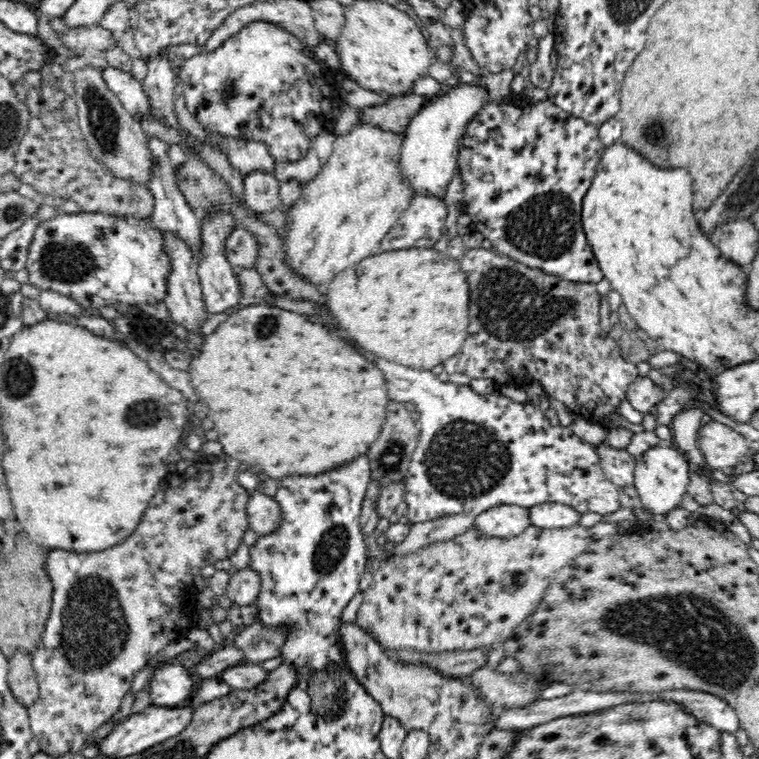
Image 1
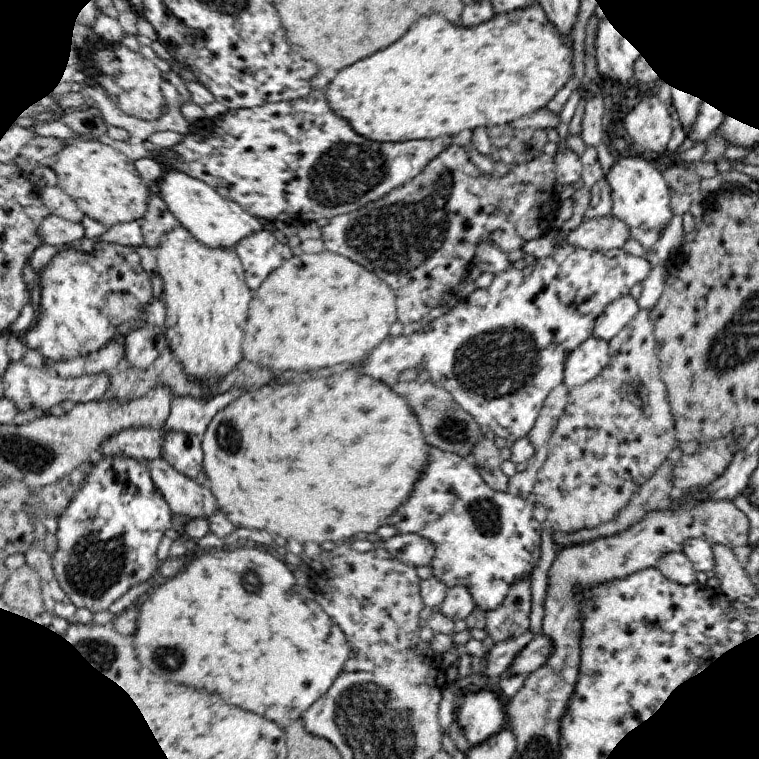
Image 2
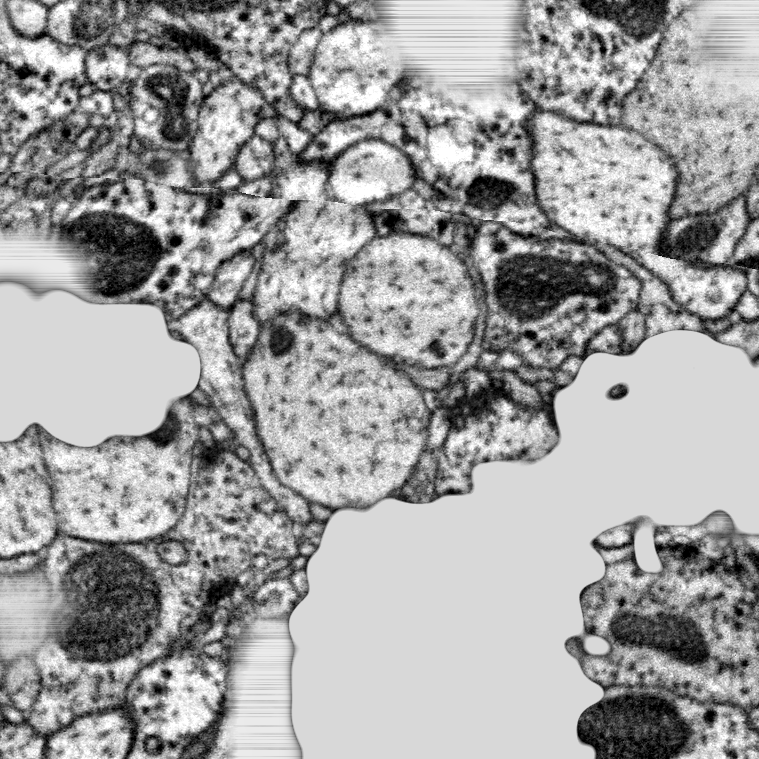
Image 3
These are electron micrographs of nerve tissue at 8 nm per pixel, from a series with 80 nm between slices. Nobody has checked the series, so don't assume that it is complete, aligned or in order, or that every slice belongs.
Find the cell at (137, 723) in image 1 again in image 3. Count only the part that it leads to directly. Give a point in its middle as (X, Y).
(95, 747)

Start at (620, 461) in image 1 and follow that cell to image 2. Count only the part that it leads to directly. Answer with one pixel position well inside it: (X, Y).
(607, 231)

